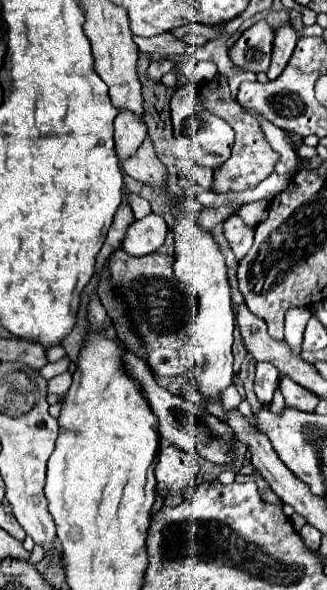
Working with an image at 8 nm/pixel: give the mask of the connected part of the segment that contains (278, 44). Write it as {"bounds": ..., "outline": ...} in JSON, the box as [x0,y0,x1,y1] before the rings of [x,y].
{"bounds":[266,26,298,80],"outline":[[[284,26],[284,28],[276,30],[272,64],[270,64],[270,70],[266,72],[266,76],[270,80],[278,78],[284,72],[284,68],[286,68],[292,52],[294,52],[294,48],[296,48],[296,42],[298,42],[298,34],[296,34],[296,30],[292,26]]]}

